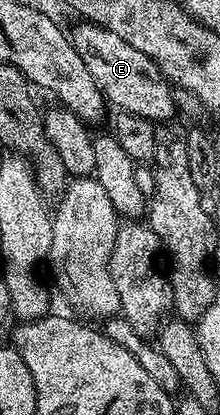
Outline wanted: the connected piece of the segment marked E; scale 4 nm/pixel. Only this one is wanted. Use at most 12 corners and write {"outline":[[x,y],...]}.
{"outline":[[77,21],[75,53],[112,106],[172,120],[174,92],[147,53]]}

